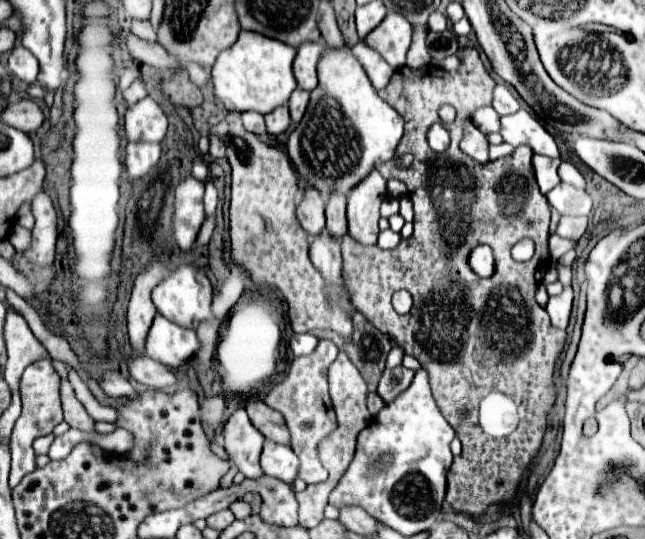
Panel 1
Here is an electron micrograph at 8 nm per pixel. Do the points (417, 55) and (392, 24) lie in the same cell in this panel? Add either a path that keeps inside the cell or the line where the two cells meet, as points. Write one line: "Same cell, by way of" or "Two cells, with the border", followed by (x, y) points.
Two cells, with the border (406, 65), (407, 52), (412, 44), (412, 35), (414, 29)

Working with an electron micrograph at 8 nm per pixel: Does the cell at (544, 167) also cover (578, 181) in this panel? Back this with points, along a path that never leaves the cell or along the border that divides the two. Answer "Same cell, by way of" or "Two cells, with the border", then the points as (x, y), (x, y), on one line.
Two cells, with the border (561, 182), (558, 174), (558, 167), (562, 160)

